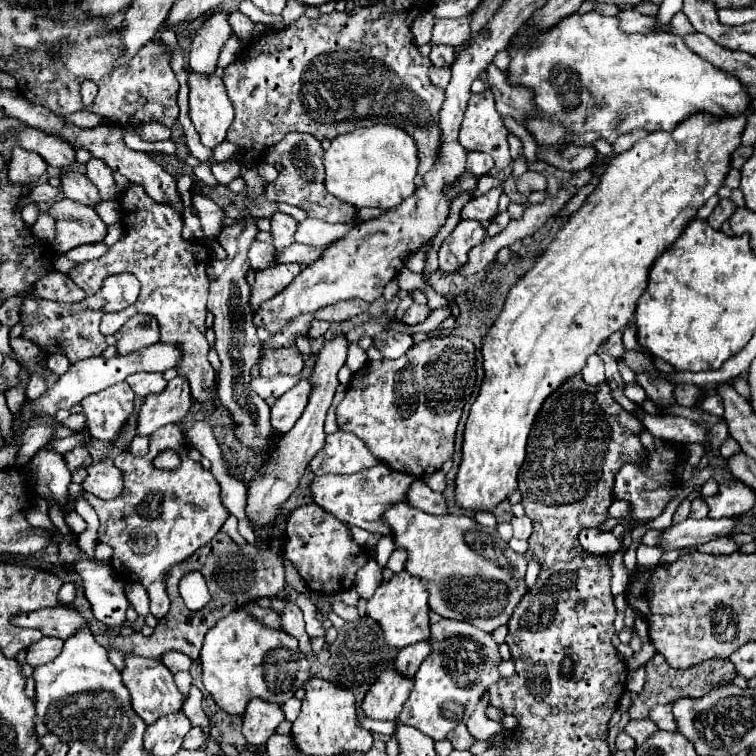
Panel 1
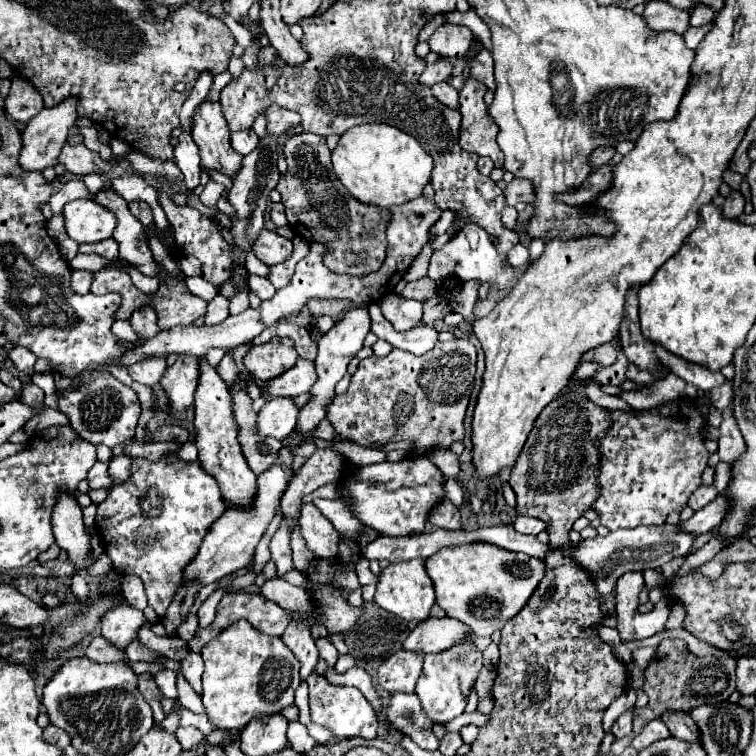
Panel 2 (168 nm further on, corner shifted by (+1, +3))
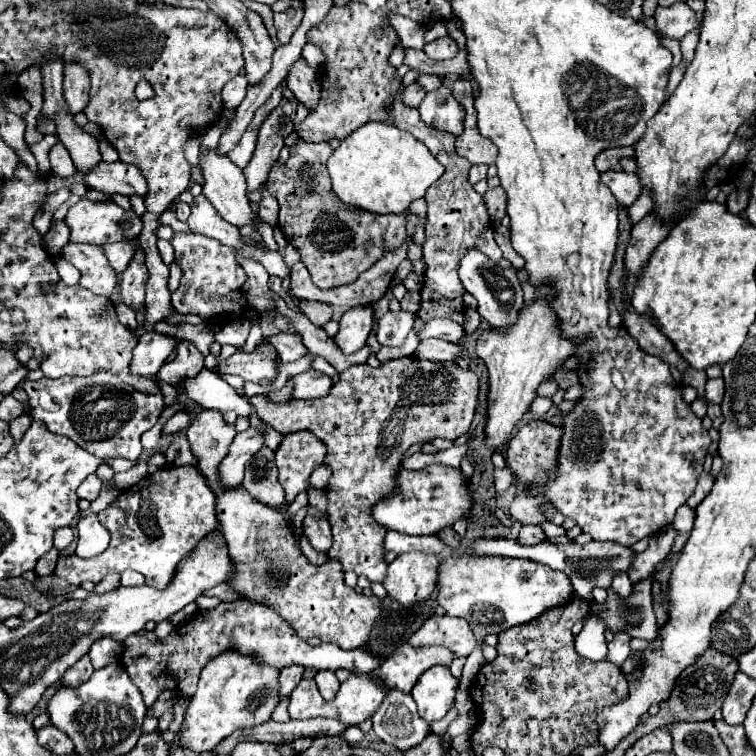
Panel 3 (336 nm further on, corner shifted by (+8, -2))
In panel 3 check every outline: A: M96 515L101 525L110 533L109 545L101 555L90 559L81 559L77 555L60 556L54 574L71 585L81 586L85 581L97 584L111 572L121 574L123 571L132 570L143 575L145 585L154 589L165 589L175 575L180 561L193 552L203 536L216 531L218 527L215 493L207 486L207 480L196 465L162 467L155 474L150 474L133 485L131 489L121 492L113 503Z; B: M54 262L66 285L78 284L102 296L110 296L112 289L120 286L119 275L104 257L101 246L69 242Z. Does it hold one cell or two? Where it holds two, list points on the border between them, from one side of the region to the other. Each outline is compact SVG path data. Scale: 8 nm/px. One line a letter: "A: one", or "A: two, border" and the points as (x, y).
A: one
B: two, border (61, 256), (64, 256), (78, 271), (78, 283)

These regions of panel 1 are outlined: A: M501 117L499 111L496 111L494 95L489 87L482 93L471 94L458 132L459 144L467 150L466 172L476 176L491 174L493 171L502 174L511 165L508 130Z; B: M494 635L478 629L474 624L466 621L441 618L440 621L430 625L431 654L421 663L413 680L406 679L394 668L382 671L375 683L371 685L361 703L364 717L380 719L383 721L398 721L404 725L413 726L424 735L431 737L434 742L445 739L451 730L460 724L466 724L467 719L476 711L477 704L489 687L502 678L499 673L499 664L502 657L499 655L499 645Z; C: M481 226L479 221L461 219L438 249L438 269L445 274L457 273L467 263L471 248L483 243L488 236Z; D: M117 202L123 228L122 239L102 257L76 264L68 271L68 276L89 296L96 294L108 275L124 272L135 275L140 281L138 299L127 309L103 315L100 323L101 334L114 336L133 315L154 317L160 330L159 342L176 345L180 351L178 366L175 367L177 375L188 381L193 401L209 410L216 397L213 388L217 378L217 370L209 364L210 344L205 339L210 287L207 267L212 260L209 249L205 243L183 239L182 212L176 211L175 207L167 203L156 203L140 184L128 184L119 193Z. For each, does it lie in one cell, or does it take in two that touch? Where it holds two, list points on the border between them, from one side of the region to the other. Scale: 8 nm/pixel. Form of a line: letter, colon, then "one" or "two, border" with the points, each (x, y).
A: two, border (467, 152), (471, 150), (486, 152), (492, 158), (495, 170)
B: two, border (412, 680), (413, 684), (408, 692), (408, 696), (401, 705), (397, 717), (398, 720)
C: one
D: one

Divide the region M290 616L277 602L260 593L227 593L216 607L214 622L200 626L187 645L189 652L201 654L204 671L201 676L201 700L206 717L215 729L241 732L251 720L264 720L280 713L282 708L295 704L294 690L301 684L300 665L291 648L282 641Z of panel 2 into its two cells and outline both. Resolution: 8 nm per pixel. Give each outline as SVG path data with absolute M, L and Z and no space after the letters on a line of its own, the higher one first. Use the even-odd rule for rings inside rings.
M227 593L222 597L222 600L217 603L214 622L210 625L206 625L206 627L200 626L194 634L194 638L187 643L189 652L201 654L206 644L214 640L214 637L218 636L218 633L241 619L248 620L251 627L254 627L258 632L263 632L263 634L268 634L270 636L282 637L290 621L290 616L286 614L284 608L281 608L277 602L273 602L261 596L260 593Z
M245 619L238 620L206 644L201 653L204 671L201 676L203 694L201 700L206 717L215 729L241 732L251 720L264 720L280 713L282 708L295 704L294 690L301 684L300 665L291 648L281 637L258 632Z

